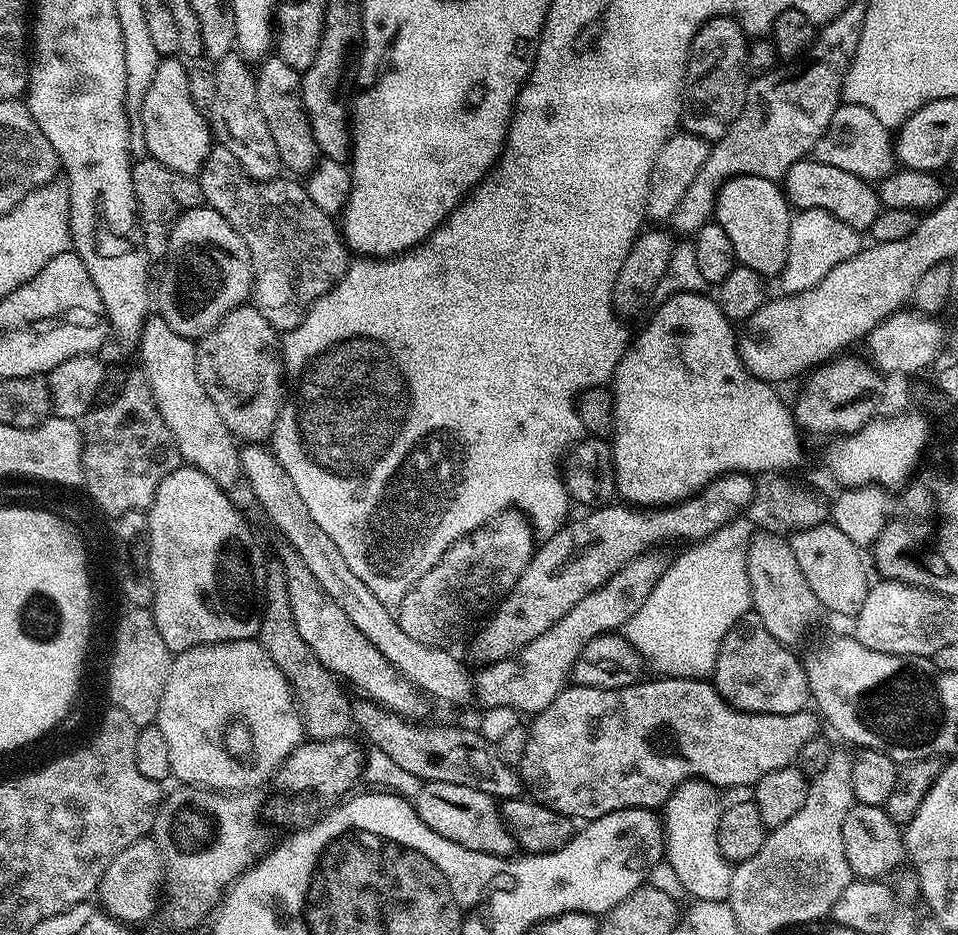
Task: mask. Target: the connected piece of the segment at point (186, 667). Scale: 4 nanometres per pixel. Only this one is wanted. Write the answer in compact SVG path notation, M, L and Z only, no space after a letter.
M256 638L194 646L185 652L175 653L172 657L170 674L166 678L166 690L162 690L162 702L158 706L155 725L158 730L162 730L162 735L166 737L166 747L170 749L172 776L180 779L181 785L207 788L213 792L225 794L248 794L253 790L260 790L256 788L262 787L271 776L273 779L286 762L286 758L290 758L292 751L306 740L304 721L300 718L296 696L292 693L292 688L288 685L288 680L282 674L282 670L278 670L278 666L274 666L274 658L270 658L270 654L266 654L266 650Z

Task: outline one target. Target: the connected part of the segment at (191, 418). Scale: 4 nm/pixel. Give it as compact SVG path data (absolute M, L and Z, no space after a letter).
M158 314L149 315L140 332L138 349L144 377L154 394L154 402L162 414L162 422L170 426L170 434L180 451L180 459L185 465L202 470L208 478L214 478L218 486L234 502L237 508L248 510L253 507L252 487L242 470L240 461L241 445L232 431L222 422L210 394L202 390L196 369L196 344L187 340L178 330L170 326Z

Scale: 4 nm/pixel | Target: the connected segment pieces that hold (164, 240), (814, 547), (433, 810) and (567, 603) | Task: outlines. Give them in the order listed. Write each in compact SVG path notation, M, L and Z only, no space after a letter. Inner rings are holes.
M140 158L133 163L132 181L134 198L140 215L144 249L148 251L153 261L163 261L168 252L174 222L183 212L188 212L191 208L199 208L204 204L200 181L196 176L178 174L178 170L170 170L170 166L162 166L162 162L151 158Z
M831 522L793 531L790 536L790 543L794 550L794 559L797 560L806 582L810 582L810 590L818 598L821 609L828 611L829 608L830 611L837 612L840 616L855 617L856 612L862 610L862 602L866 602L866 594L870 587L868 568L864 565L865 553L859 546L850 542L850 538L846 538L846 534L842 534L842 530L838 530L838 526Z
M424 782L419 785L420 793L414 796L416 813L434 834L466 846L466 850L485 852L491 856L511 857L518 845L512 838L512 831L500 813L496 797L470 786L458 786L450 782Z
M728 472L724 476L719 476L714 482L710 482L689 500L681 500L679 504L666 508L638 508L616 502L611 506L589 511L584 514L588 516L582 517L581 520L569 519L563 528L559 528L553 536L547 537L537 547L536 551L532 553L526 570L518 578L518 582L511 592L487 617L487 619L489 618L488 625L477 634L476 641L472 644L472 656L477 660L477 665L492 664L495 660L515 656L521 648L534 642L534 638L538 638L540 634L546 634L546 630L550 630L550 626L554 626L554 622L558 622L558 618L562 618L562 614L574 610L574 606L578 606L578 602L582 602L582 598L586 598L586 594L601 588L611 576L618 574L618 570L622 570L622 566L626 566L626 562L630 562L636 556L641 556L645 550L655 549L657 546L662 546L660 544L664 542L674 540L688 540L684 542L705 540L710 534L714 534L714 530L735 520L745 511L744 507L756 496L756 488L752 485L752 480L751 475L742 472Z

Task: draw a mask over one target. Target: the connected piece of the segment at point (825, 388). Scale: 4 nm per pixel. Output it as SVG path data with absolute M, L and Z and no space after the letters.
M847 356L833 358L807 373L808 381L794 403L797 425L805 433L836 438L841 434L860 432L862 426L873 419L875 412L872 411L880 404L885 377L871 363L860 361L856 356Z

